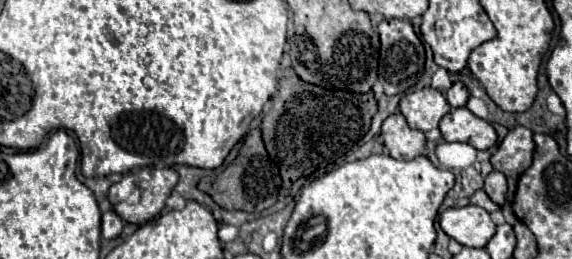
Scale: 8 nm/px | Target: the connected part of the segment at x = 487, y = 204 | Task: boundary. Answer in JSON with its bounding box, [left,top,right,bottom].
[470,190,500,212]

